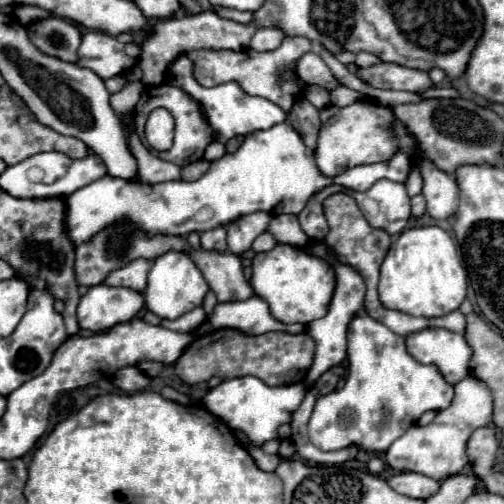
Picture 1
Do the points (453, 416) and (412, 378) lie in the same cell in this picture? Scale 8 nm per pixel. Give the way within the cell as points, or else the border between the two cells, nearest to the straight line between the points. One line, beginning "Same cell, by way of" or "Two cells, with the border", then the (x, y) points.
Two cells, with the border (437, 412), (445, 410), (445, 408), (449, 408), (449, 406), (451, 405), (451, 402), (454, 398), (454, 385)

